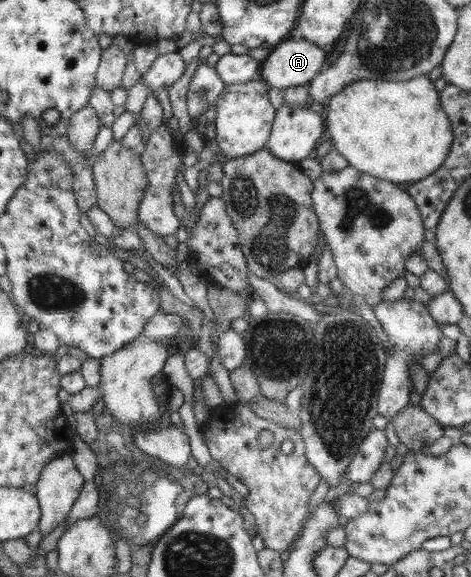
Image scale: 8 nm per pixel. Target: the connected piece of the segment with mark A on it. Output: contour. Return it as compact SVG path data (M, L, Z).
M289 39L278 43L270 50L270 54L261 61L259 77L269 88L278 87L279 89L287 89L294 86L307 85L326 65L325 51L321 51L318 45L307 40Z

